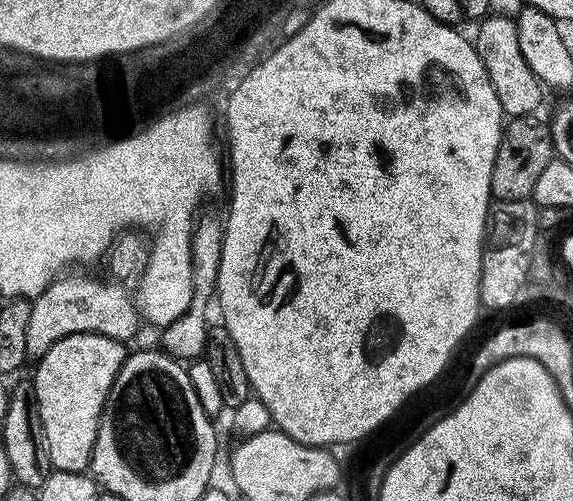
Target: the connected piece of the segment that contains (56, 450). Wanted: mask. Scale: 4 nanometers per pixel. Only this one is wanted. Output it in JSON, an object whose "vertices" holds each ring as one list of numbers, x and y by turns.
{"vertices":[[88,331,55,341,44,357,36,360,37,372,31,376,31,382,53,471,85,473,90,470,101,415,109,394,113,392,115,377,125,363,125,347,122,340]]}

